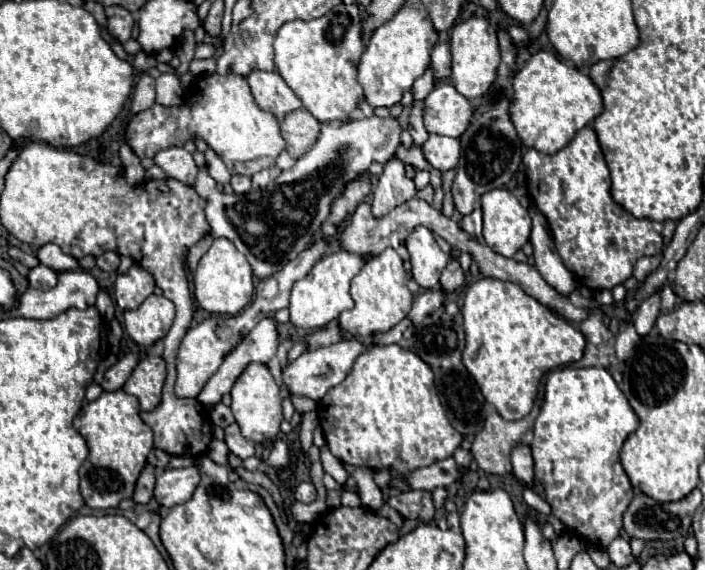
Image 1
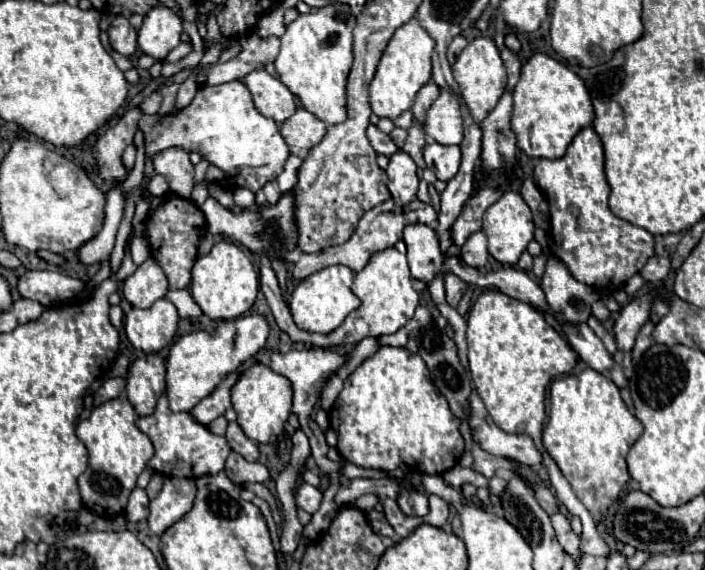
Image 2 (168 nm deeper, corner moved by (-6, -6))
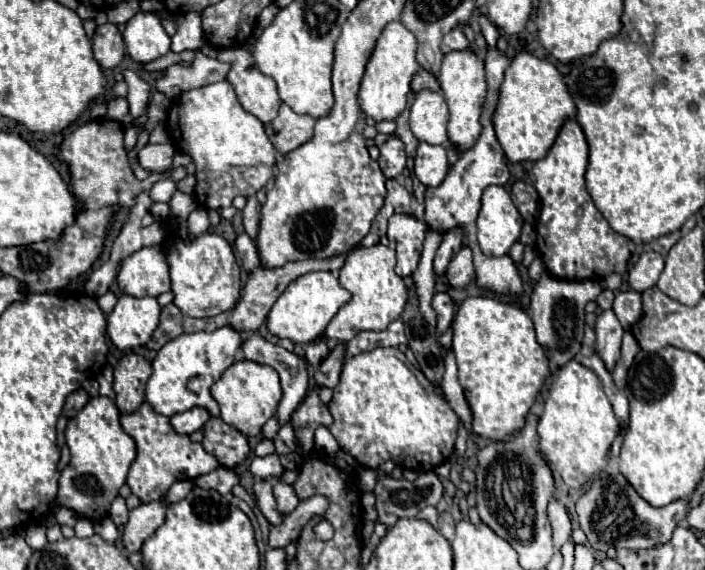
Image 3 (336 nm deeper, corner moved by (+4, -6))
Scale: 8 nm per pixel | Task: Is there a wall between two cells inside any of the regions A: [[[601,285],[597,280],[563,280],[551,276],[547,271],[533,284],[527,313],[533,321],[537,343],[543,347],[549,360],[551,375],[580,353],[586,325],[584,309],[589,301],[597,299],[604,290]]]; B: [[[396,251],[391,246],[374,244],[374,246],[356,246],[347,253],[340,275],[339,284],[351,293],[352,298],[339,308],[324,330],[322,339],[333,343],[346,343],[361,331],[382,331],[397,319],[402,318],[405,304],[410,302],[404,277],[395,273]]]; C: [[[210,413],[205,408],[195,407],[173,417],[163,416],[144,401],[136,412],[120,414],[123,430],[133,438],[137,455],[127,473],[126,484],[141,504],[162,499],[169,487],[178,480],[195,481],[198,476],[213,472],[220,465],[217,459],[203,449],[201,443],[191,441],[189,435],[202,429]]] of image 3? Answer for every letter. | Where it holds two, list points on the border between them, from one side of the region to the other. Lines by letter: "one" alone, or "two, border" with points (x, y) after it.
A: one
B: one
C: two, border (170, 417), (169, 423), (171, 426), (178, 433), (188, 435)

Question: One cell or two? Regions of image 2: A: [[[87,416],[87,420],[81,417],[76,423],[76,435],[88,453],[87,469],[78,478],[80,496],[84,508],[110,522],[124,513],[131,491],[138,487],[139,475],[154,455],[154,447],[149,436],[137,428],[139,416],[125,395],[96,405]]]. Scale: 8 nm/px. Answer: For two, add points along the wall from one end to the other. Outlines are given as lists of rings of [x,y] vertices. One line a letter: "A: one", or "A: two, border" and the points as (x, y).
A: one

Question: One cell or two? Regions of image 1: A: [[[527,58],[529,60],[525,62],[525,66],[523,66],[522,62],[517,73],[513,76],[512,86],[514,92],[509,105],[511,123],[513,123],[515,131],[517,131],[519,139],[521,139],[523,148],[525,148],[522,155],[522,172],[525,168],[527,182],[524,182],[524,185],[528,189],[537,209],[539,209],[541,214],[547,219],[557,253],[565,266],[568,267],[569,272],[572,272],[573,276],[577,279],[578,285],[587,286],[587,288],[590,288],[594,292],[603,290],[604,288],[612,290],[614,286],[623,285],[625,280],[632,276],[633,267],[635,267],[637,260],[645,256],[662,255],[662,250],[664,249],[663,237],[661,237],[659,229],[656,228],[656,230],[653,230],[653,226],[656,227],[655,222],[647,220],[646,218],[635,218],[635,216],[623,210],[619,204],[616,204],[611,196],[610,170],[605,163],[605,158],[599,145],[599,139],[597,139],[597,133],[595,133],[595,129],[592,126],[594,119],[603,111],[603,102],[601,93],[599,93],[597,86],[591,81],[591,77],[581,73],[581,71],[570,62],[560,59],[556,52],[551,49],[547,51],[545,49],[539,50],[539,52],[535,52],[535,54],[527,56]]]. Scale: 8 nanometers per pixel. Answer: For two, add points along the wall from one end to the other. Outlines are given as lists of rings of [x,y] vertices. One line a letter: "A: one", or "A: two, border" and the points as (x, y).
A: two, border (591, 125), (582, 127), (563, 147), (553, 153), (544, 153), (533, 147), (525, 149)

